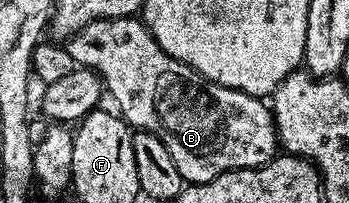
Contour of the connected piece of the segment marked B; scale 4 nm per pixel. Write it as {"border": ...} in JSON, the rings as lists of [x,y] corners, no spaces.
{"border":[[[120,16],[114,20],[91,22],[68,37],[67,49],[74,65],[91,68],[101,77],[104,91],[113,95],[116,111],[130,128],[155,134],[159,142],[167,146],[182,181],[206,184],[219,174],[240,168],[257,168],[278,155],[273,109],[264,99],[211,82],[191,66],[171,58],[171,54],[164,52],[159,42],[155,42],[149,27],[140,19]]]}

